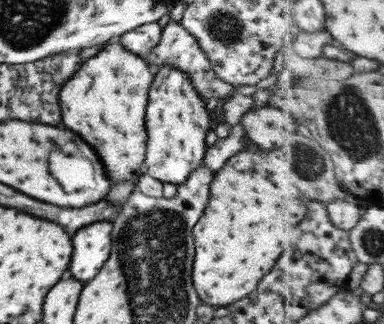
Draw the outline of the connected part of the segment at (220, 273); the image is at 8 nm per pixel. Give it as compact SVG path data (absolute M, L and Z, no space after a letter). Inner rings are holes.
M242 150L230 156L223 167L213 173L209 183L209 202L199 218L199 222L193 226L193 244L195 244L195 258L193 258L193 274L191 282L193 288L205 304L211 306L226 306L231 302L243 298L245 294L253 292L261 276L265 276L271 266L275 264L277 256L285 250L295 250L295 236L293 230L307 214L307 206L301 202L304 198L295 200L295 204L259 204L257 192L251 188L251 166L247 153ZM285 230L291 230L291 236L285 236Z

